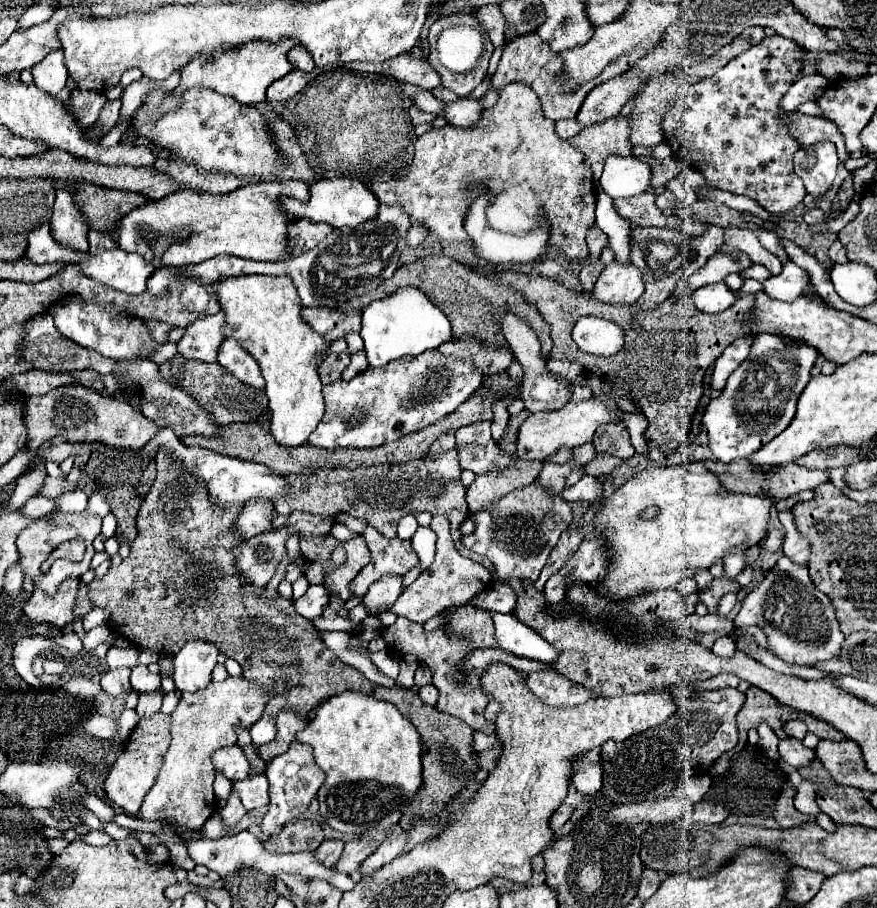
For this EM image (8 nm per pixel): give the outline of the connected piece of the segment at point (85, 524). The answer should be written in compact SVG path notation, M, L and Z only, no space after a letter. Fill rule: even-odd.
M86 511L82 513L74 513L74 515L64 515L64 513L52 513L52 515L46 515L42 519L36 519L28 529L20 531L18 539L16 539L16 547L18 547L18 553L20 553L20 567L22 567L22 573L24 577L30 577L34 581L34 585L42 591L46 591L48 595L54 595L58 585L64 581L64 579L80 579L88 567L90 567L90 559L94 555L94 547L92 547L92 541L94 537L100 533L100 525L102 525L102 519L100 517L92 517L88 515ZM72 539L84 539L86 541L86 555L82 559L82 563L72 563L72 569L68 565L62 565L62 575L42 575L40 573L40 565L48 559L48 555L64 541L72 541Z

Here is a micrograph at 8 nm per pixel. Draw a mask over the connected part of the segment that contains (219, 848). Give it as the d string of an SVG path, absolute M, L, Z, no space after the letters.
M242 831L234 837L220 837L220 839L214 839L214 841L208 841L208 839L200 839L200 841L192 841L188 843L188 853L190 857L198 863L198 865L204 865L208 867L210 871L216 871L220 877L228 877L232 875L234 871L238 869L244 869L244 867L252 867L261 872L265 872L267 875L274 875L278 871L284 873L298 873L306 879L324 879L328 881L330 885L334 885L336 889L340 891L350 891L354 889L354 881L346 875L342 877L340 873L334 873L334 869L326 869L324 865L318 865L318 861L314 861L314 855L312 853L294 853L294 855L272 855L268 853L262 843L248 831Z

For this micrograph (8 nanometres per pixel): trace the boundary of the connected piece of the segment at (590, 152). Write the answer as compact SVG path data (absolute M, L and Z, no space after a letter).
M619 115L606 119L604 123L580 131L568 139L568 143L586 155L586 159L592 163L594 179L598 179L602 175L606 153L616 153L622 157L632 154L629 117Z

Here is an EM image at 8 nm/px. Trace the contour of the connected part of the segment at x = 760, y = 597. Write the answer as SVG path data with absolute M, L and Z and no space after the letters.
M780 557L776 567L770 569L758 587L746 595L734 625L762 625L770 639L770 653L796 665L812 665L816 661L838 657L844 641L830 599L814 589L808 569L796 565L788 557Z

